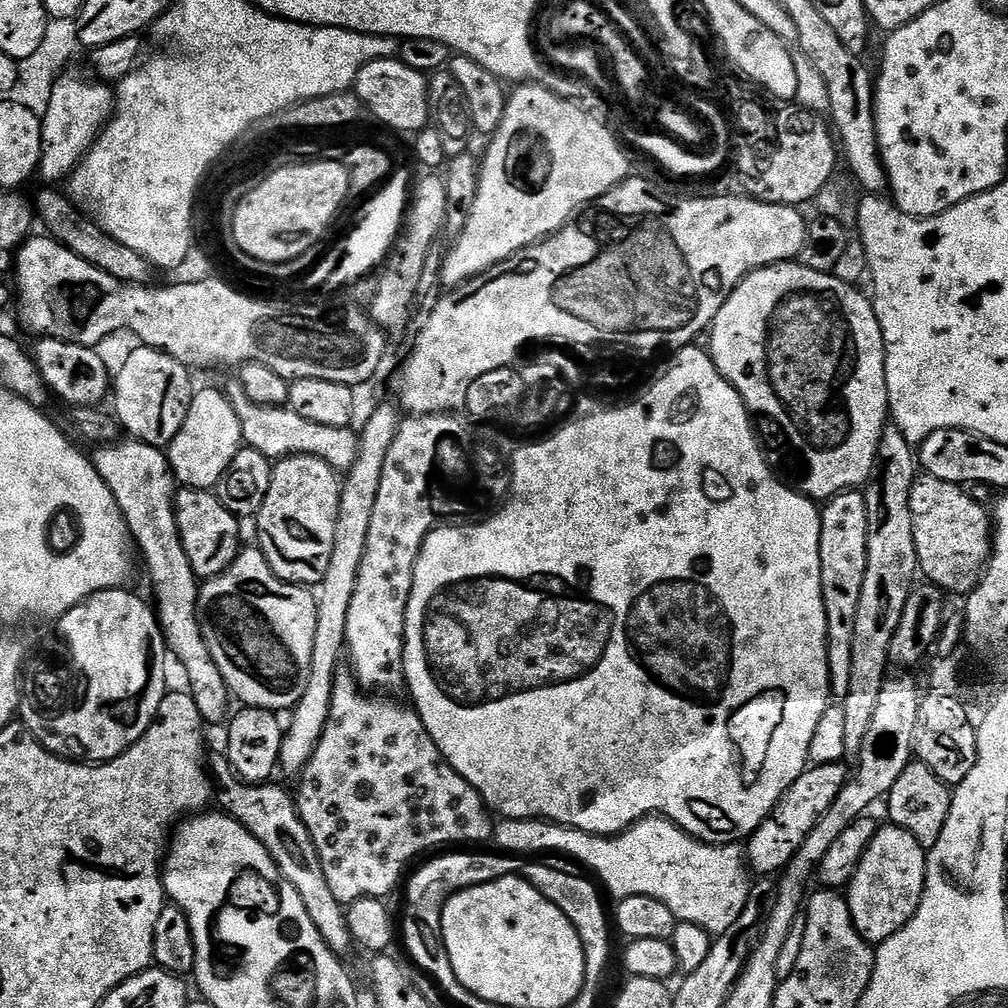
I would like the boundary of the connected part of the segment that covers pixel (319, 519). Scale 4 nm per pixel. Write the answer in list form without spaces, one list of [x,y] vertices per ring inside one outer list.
[[[287,456],[285,460],[273,463],[270,490],[266,490],[266,498],[254,517],[254,523],[255,543],[278,578],[301,586],[318,586],[322,578],[326,578],[330,554],[334,551],[334,526],[338,522],[341,483],[336,469],[317,456]]]

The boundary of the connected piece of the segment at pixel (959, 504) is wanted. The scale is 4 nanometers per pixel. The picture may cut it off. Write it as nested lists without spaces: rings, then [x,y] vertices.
[[[924,474],[912,486],[910,494],[910,514],[914,522],[914,546],[916,547],[916,563],[923,579],[935,584],[945,593],[961,592],[967,594],[980,581],[980,573],[988,562],[992,551],[992,533],[990,512],[983,508],[972,496],[967,496],[965,489],[958,484],[942,482],[938,478]]]

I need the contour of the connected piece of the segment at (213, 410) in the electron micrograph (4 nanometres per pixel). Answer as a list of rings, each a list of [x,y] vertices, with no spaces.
[[[204,388],[195,393],[190,402],[190,410],[186,414],[186,422],[182,422],[182,430],[172,439],[166,449],[166,455],[177,481],[186,488],[215,489],[216,483],[226,474],[230,462],[242,447],[242,426],[238,422],[238,414],[234,414],[234,406],[230,406],[227,395],[216,388]]]

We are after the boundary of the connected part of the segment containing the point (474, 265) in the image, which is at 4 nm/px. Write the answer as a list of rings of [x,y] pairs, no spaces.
[[[524,82],[524,83],[521,83],[519,86],[516,86],[513,88],[516,88],[516,89],[514,90],[511,89],[511,91],[508,92],[508,105],[506,106],[506,114],[502,114],[502,126],[498,126],[498,130],[487,141],[488,153],[485,154],[484,160],[482,156],[482,163],[479,165],[479,168],[478,168],[478,179],[476,182],[476,197],[474,198],[474,202],[472,203],[471,208],[468,209],[468,217],[466,218],[466,226],[462,230],[462,234],[460,236],[455,237],[453,244],[456,244],[456,245],[454,245],[453,248],[449,250],[448,257],[445,258],[444,265],[442,265],[440,268],[440,280],[442,283],[445,284],[443,287],[448,290],[457,288],[459,284],[464,284],[468,280],[472,280],[478,274],[482,274],[486,270],[490,270],[492,267],[495,266],[495,264],[501,264],[501,262],[503,262],[506,258],[510,258],[511,256],[514,255],[514,253],[520,252],[524,248],[529,248],[531,244],[538,244],[540,243],[540,241],[548,239],[549,236],[554,235],[554,233],[560,231],[560,229],[563,228],[565,224],[569,223],[569,221],[571,221],[573,217],[577,215],[577,213],[587,208],[588,205],[593,204],[593,202],[595,202],[599,198],[599,196],[601,196],[602,194],[606,194],[614,186],[618,186],[624,180],[629,179],[629,176],[630,176],[630,172],[628,172],[628,156],[626,153],[623,152],[622,149],[620,149],[621,141],[618,139],[618,136],[617,136],[618,141],[616,141],[615,134],[612,133],[611,130],[608,129],[607,126],[604,125],[603,122],[600,121],[598,117],[587,116],[587,114],[584,113],[583,110],[580,109],[579,106],[576,105],[574,101],[572,101],[572,98],[569,98],[568,96],[560,96],[558,95],[558,93],[552,92],[548,88],[543,88],[541,84],[533,84],[531,82]]]

